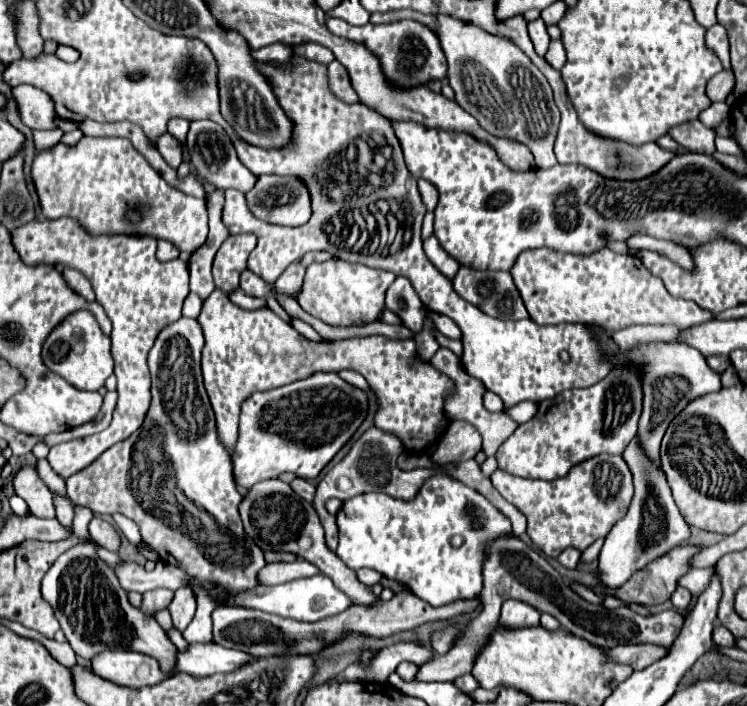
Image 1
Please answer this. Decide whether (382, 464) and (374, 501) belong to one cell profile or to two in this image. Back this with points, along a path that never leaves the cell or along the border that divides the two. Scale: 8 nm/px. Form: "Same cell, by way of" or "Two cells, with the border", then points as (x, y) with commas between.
Two cells, with the border (344, 501), (368, 492), (384, 492), (384, 494), (400, 500), (412, 500), (423, 486), (424, 480), (439, 474), (440, 471)

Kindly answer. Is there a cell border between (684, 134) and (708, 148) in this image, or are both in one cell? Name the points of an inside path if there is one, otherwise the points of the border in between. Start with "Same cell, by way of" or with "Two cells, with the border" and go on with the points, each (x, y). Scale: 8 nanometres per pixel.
Same cell, by way of (695, 142)

